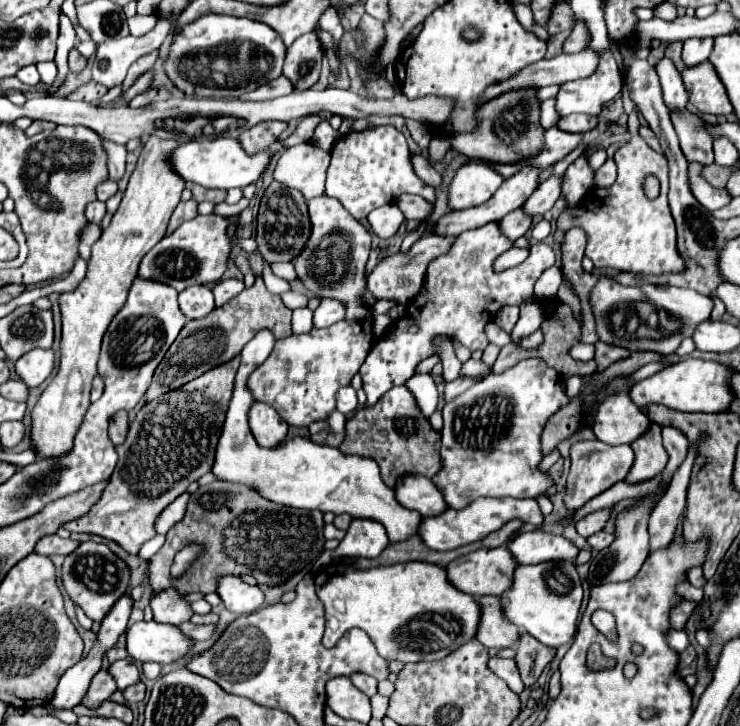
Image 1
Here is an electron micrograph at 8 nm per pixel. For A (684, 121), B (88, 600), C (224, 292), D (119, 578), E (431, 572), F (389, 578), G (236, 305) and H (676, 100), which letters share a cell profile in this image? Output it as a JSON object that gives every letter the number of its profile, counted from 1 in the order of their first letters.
{"A":1,"B":2,"C":3,"D":2,"E":4,"F":4,"G":5,"H":6}

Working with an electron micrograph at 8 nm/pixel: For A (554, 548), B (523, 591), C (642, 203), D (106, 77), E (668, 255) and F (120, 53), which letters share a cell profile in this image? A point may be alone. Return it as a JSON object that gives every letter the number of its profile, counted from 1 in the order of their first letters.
{"A":1,"B":2,"C":3,"D":4,"E":3,"F":4}

